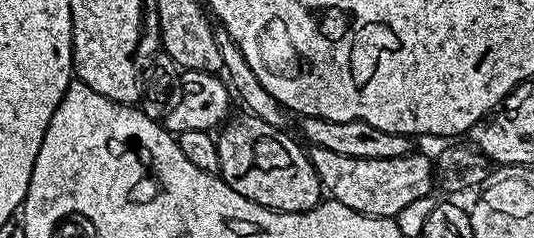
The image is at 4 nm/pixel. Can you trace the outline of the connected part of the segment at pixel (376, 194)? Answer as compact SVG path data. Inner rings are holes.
M312 145L307 153L322 187L332 199L371 217L398 217L399 212L433 190L435 184L432 159L416 152L399 158L349 158L327 147Z

